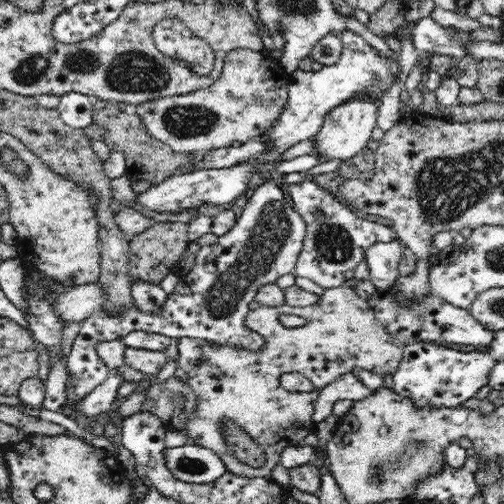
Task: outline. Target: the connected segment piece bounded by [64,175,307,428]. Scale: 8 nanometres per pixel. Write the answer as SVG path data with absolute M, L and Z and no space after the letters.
M271 176L267 181L262 183L259 187L254 189L252 196L247 200L246 205L242 210L242 216L237 220L236 226L228 232L228 234L224 234L218 237L218 240L211 245L201 246L194 260L193 267L189 270L188 273L182 275L179 279L178 286L170 293L167 294L165 303L160 307L158 312L154 314L148 313L146 311L142 311L140 307L136 307L134 303L132 303L123 313L119 315L110 315L108 311L102 310L101 312L97 312L96 314L90 315L86 320L80 322L80 330L77 334L76 338L74 338L74 342L72 344L71 352L67 356L67 366L68 366L68 386L66 386L66 407L70 407L72 409L72 414L70 414L70 418L74 419L78 426L88 428L91 427L95 423L96 416L83 416L79 410L77 410L77 406L79 405L79 400L82 400L87 394L90 394L96 385L99 385L101 382L106 380L106 376L108 376L108 372L110 372L109 367L102 362L101 358L98 357L98 353L96 353L96 346L98 342L104 341L112 341L116 339L121 339L126 336L126 334L130 334L130 332L134 332L136 330L143 330L144 332L152 332L156 334L163 334L169 336L170 338L197 338L200 340L205 340L208 342L215 343L220 346L229 346L230 344L234 344L235 347L242 347L253 350L261 350L262 347L266 346L266 342L264 337L261 337L258 333L250 332L250 330L245 328L246 316L248 314L248 305L252 300L255 300L256 293L261 286L267 284L276 284L276 280L280 278L280 276L284 276L284 274L290 274L294 272L296 266L296 260L298 258L298 254L300 254L300 250L302 250L302 242L304 242L304 236L306 234L307 226L305 225L305 221L301 218L300 214L297 214L294 211L294 207L292 204L286 200L286 196L284 196L284 192L280 188L280 183L276 183L275 176Z

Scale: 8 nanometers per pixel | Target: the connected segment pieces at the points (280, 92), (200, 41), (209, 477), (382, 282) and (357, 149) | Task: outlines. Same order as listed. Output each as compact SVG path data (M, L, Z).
M234 49L225 58L220 78L209 88L159 98L131 111L142 119L150 136L168 144L176 153L201 154L266 134L288 104L290 82L292 76L266 52Z
M168 17L154 25L156 48L166 56L182 60L194 74L208 75L215 65L215 54L203 38L198 38L178 17Z
M191 442L164 449L168 470L180 481L208 484L218 480L226 471L224 461L213 451Z
M396 239L377 242L367 250L365 263L369 268L369 280L378 289L388 289L399 277L399 264L404 252L404 244Z
M355 98L354 101L336 106L334 110L324 120L322 129L315 136L315 146L318 152L326 160L340 158L340 160L352 159L359 154L370 142L372 131L377 127L377 115L379 103L373 98Z

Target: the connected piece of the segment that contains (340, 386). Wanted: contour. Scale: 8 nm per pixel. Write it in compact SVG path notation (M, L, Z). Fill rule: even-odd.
M355 372L340 375L334 382L319 390L311 420L317 423L328 418L333 414L332 406L338 400L361 401L373 392L374 390L370 390L360 382Z

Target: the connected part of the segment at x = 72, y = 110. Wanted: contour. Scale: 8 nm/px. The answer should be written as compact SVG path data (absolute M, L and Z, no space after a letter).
M76 92L64 94L56 110L67 126L86 129L93 123L93 102L93 98Z

